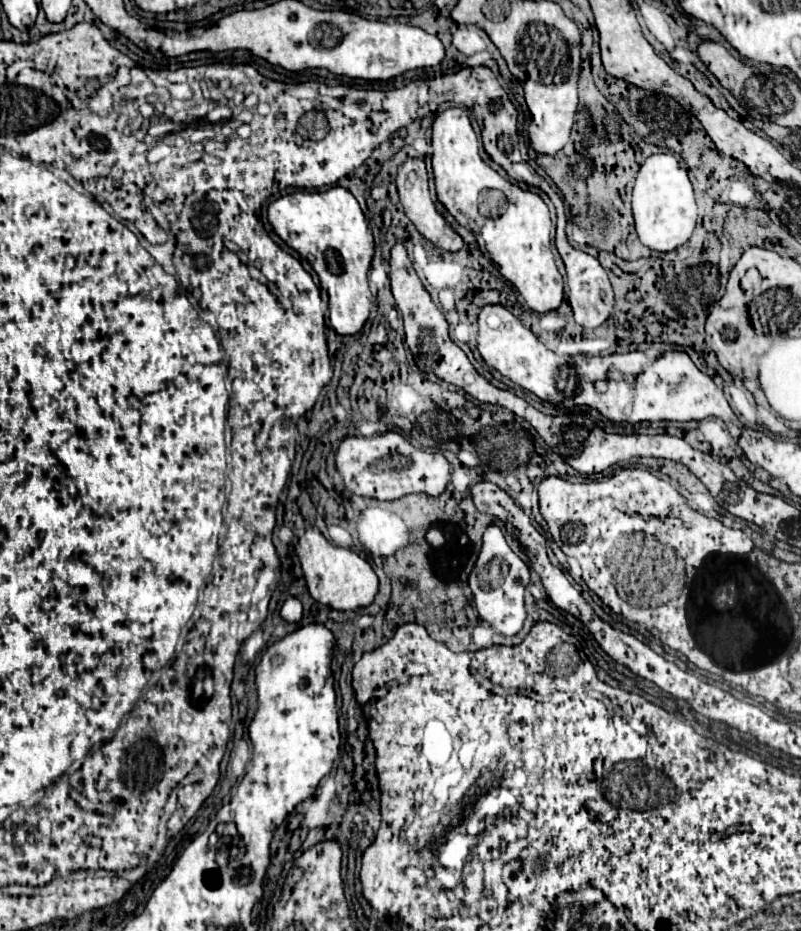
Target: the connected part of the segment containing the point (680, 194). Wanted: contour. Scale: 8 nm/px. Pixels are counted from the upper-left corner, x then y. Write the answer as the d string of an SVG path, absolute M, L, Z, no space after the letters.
M671 153L651 155L641 165L633 187L633 217L641 243L653 251L669 253L689 241L697 221L697 201L685 167Z

